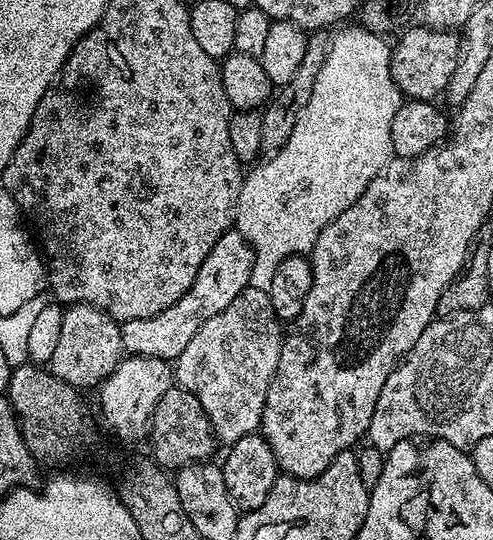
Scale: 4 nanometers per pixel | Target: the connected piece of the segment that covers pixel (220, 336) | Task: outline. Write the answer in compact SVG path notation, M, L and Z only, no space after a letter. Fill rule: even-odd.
M249 286L221 314L213 314L173 361L174 383L195 395L215 431L216 441L224 440L229 446L262 425L265 398L285 335L279 327L281 321L273 310L270 291Z

